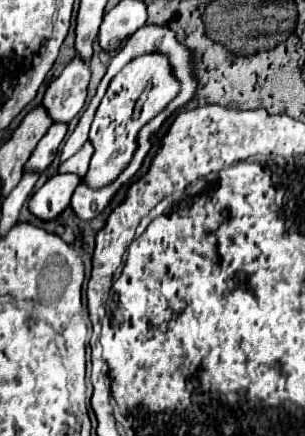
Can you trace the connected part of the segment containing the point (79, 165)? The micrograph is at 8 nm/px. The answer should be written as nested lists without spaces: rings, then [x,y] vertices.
[[[85,143],[85,147],[79,153],[75,153],[71,159],[67,159],[59,165],[59,173],[75,173],[79,177],[85,177],[91,155],[93,155],[93,145]]]

